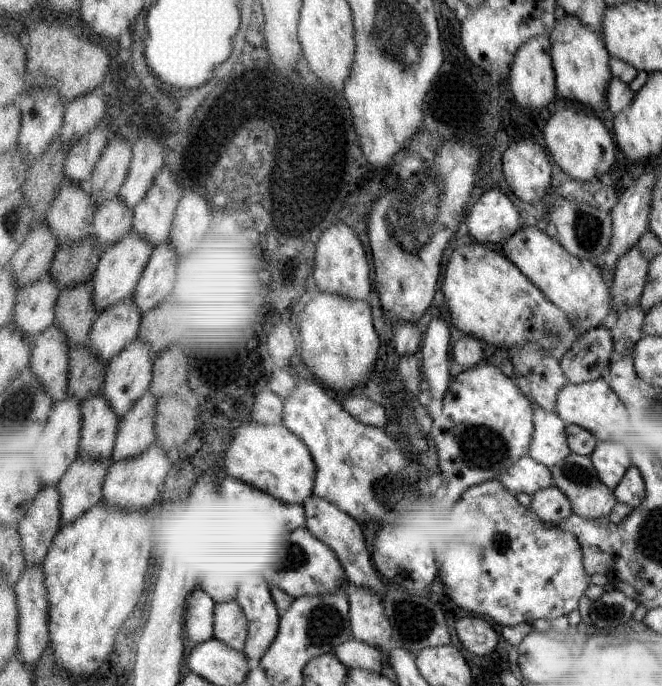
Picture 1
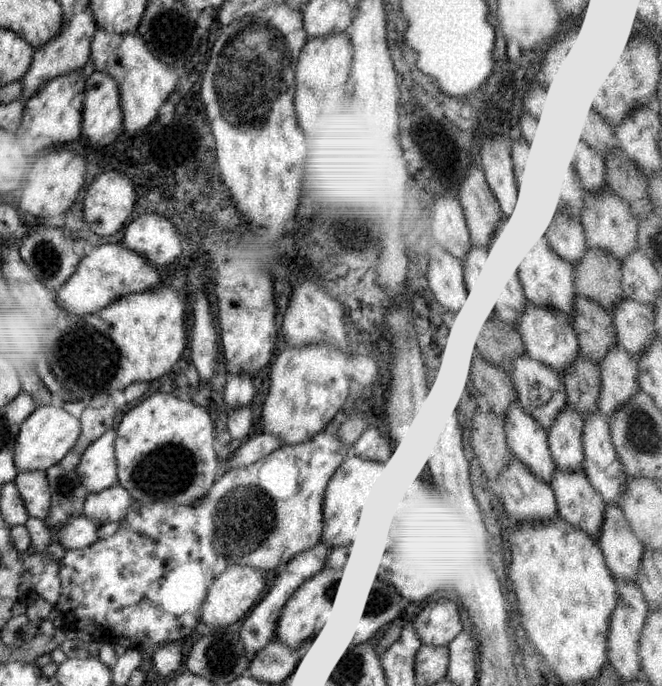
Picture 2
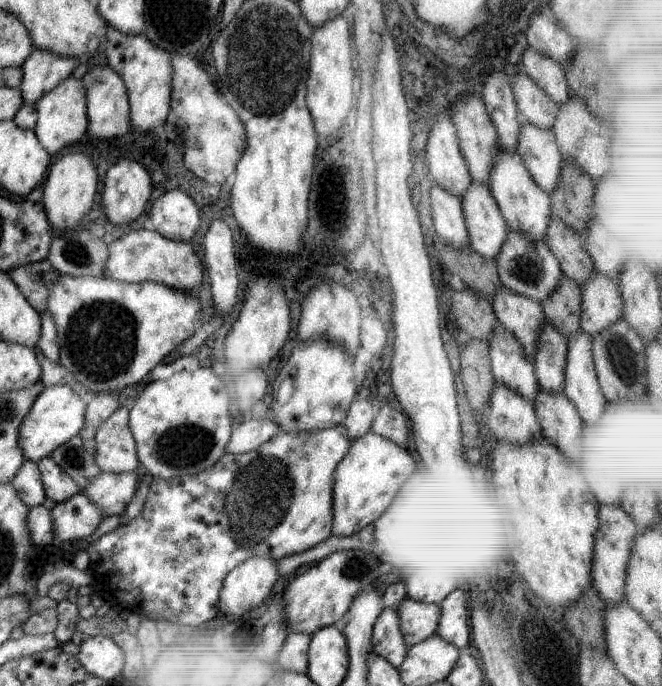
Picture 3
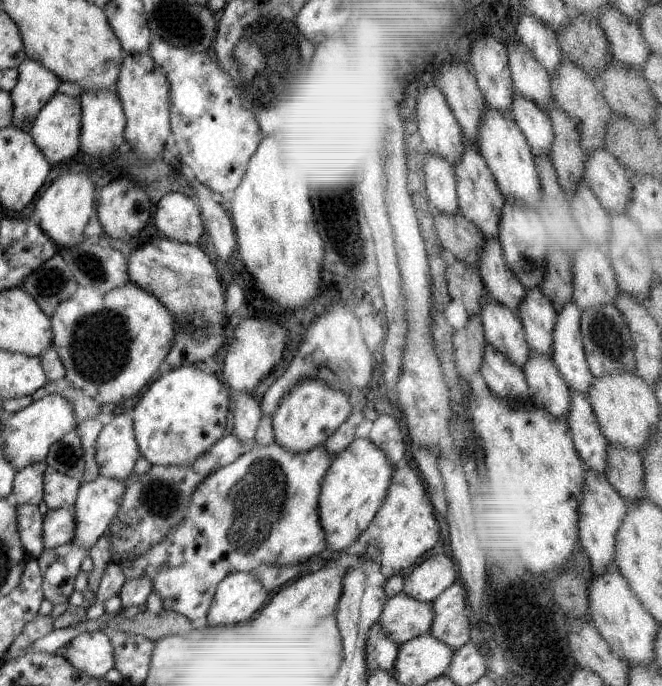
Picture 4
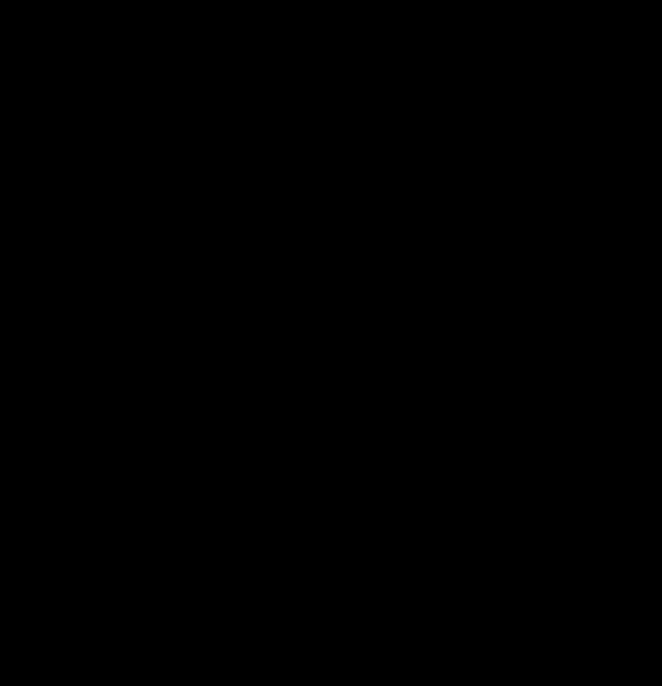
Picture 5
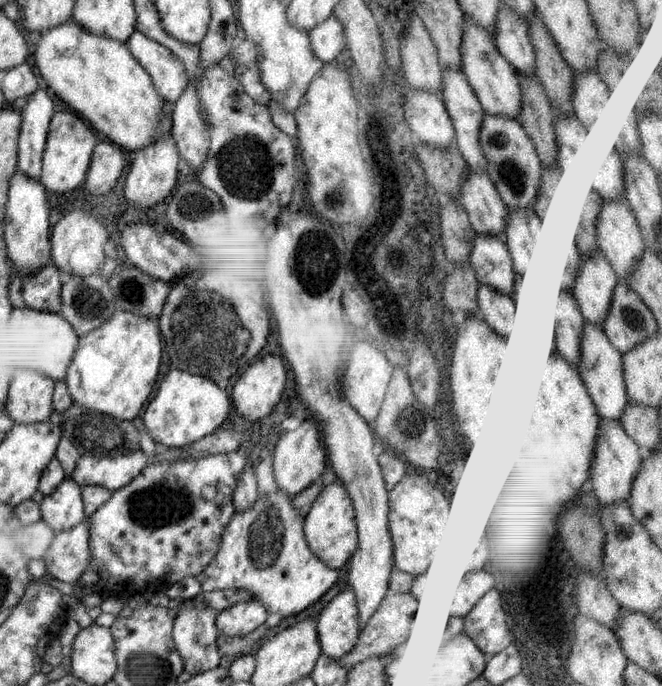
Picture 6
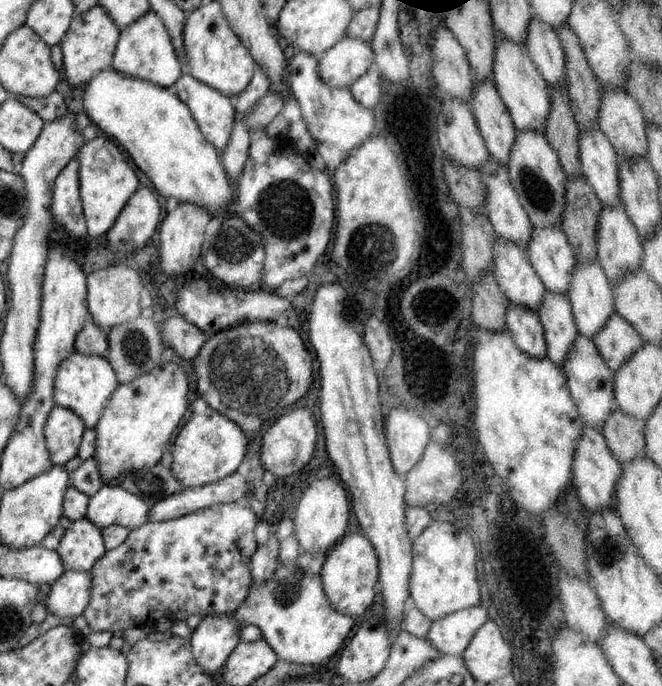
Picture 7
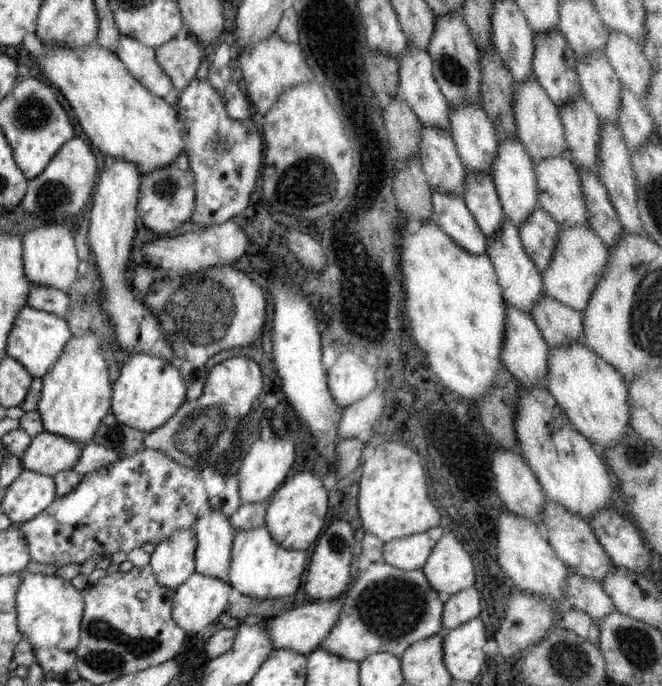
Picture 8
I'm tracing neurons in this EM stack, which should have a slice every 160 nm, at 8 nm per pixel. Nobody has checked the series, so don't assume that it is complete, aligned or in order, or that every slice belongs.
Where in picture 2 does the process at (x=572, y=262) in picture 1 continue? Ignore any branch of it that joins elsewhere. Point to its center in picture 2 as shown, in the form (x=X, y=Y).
(x=111, y=270)

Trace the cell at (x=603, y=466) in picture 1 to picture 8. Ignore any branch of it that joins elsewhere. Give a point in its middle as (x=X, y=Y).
(x=31, y=493)

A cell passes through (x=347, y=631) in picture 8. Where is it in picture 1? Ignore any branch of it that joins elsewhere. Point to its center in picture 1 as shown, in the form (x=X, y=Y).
(x=227, y=668)

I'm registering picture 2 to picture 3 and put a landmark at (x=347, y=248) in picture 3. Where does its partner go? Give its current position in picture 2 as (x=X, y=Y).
(x=340, y=280)

